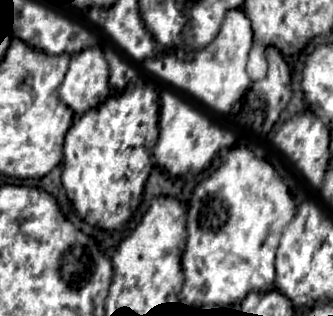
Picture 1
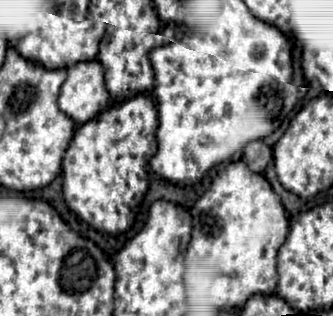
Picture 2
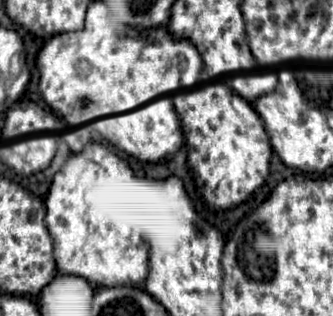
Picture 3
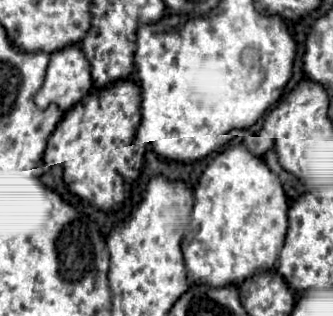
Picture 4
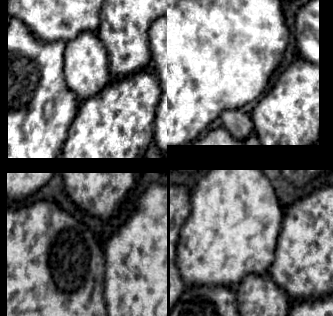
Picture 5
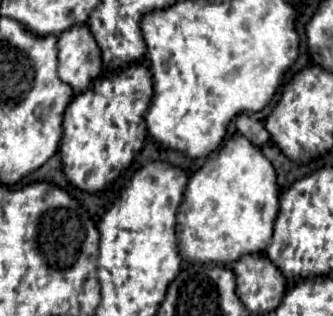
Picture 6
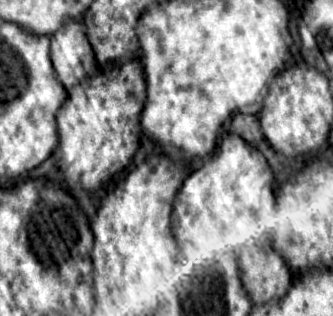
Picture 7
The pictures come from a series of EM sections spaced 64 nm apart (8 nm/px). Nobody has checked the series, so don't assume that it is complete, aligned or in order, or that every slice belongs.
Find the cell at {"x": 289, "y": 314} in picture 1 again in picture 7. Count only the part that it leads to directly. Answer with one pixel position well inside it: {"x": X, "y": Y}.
{"x": 266, "y": 276}

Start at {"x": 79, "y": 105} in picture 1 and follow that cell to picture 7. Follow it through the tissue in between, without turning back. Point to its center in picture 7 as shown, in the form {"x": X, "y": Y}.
{"x": 73, "y": 58}

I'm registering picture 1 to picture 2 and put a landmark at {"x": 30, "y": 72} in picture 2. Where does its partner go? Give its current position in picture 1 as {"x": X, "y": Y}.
{"x": 34, "y": 52}

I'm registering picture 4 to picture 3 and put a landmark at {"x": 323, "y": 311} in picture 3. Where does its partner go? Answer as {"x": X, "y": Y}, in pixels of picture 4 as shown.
{"x": 10, "y": 312}

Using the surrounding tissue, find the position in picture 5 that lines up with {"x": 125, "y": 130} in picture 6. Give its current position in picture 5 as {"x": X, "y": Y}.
{"x": 133, "y": 129}

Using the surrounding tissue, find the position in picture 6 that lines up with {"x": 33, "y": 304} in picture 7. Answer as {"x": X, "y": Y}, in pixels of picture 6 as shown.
{"x": 39, "y": 300}

